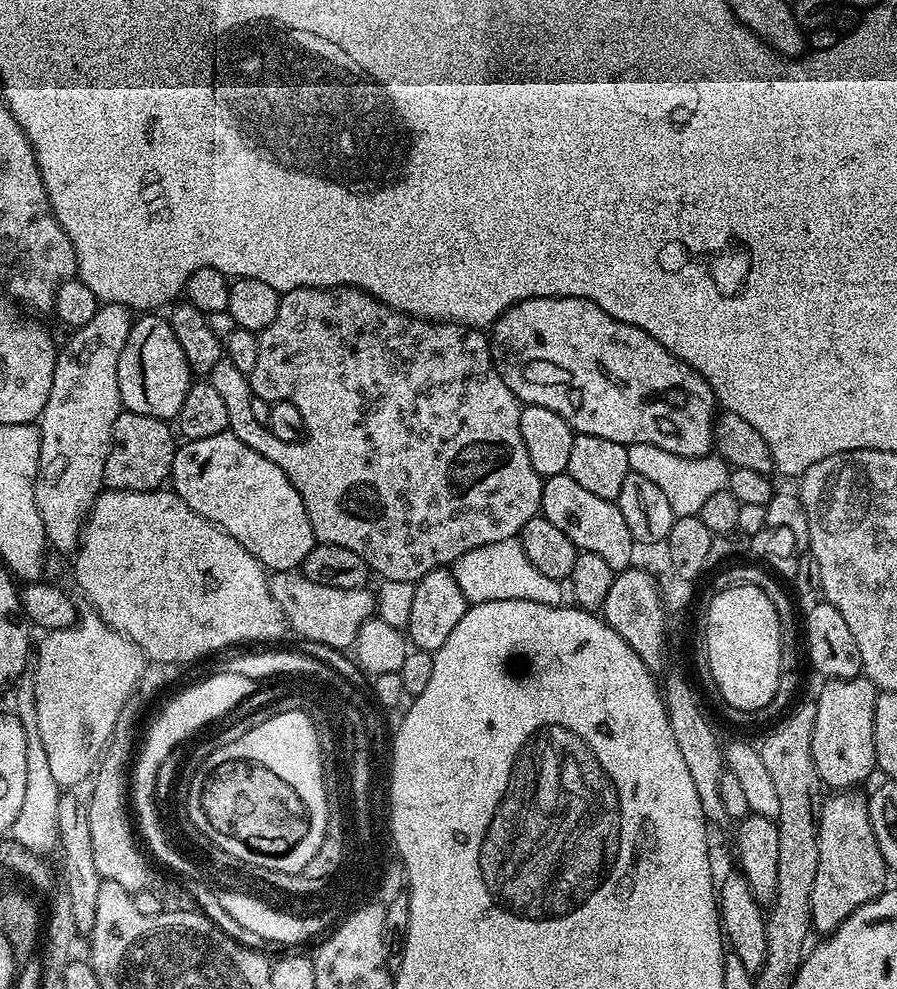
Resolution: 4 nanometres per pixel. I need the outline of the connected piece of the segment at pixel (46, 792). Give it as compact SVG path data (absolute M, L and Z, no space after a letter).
M25 674L16 682L14 694L14 705L12 710L24 726L27 736L26 746L26 793L22 808L18 812L15 822L10 831L11 839L23 844L33 853L41 856L56 848L59 837L59 805L62 789L55 781L51 773L50 762L47 761L46 750L43 749L41 735L38 734L37 726L37 704L34 686L36 679L33 675Z

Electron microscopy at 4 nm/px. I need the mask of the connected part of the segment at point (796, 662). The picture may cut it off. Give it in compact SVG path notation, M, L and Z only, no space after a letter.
M728 568L717 578L715 587L717 589L728 588L731 584L745 584L746 586L758 586L765 589L768 597L774 602L774 610L778 610L780 615L780 638L782 641L780 645L780 681L778 682L778 690L774 694L774 698L766 706L759 708L757 712L747 712L737 708L728 708L726 712L729 718L736 724L765 723L764 725L767 725L769 722L785 715L786 709L793 703L792 695L795 694L796 683L800 680L799 674L796 673L800 668L800 660L802 664L801 653L800 656L796 653L796 640L798 644L798 616L796 620L796 612L792 609L793 597L790 595L790 592L790 597L788 597L787 590L770 573L763 572L760 568Z

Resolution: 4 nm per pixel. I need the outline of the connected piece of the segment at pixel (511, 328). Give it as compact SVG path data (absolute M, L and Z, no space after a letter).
M547 296L510 306L490 328L492 360L498 374L525 405L554 410L576 434L594 434L622 445L653 444L672 456L704 458L713 451L712 426L718 401L708 380L679 360L646 330L618 322L602 306L586 298Z

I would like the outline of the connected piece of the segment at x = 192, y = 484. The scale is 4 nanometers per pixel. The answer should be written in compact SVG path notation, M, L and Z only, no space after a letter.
M227 431L214 434L214 438L198 438L181 443L174 454L170 488L202 518L217 524L223 532L246 546L246 550L250 550L250 554L254 554L254 558L263 564L269 573L299 569L318 543L316 535L312 533L306 506L302 506L302 498L298 490L294 490L290 478L286 478L286 474L282 474L282 470L274 466L274 462L270 462L267 454L250 450L245 440L233 432Z

